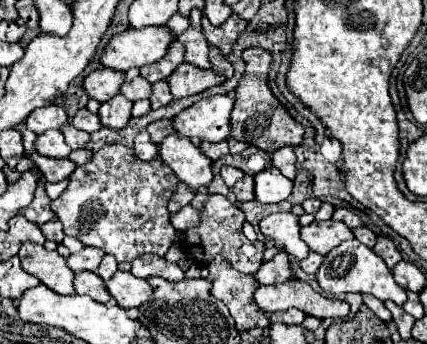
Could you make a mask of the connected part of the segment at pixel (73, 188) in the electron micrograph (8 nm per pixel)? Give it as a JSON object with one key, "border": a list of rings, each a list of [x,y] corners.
{"border":[[[104,145],[102,149],[92,153],[92,159],[86,165],[80,165],[70,175],[66,191],[56,201],[52,201],[52,211],[56,213],[58,221],[62,221],[64,233],[68,237],[76,237],[88,247],[98,247],[104,253],[114,255],[116,261],[132,261],[142,253],[158,253],[164,257],[166,251],[176,243],[176,231],[170,223],[170,211],[166,209],[174,187],[180,183],[172,175],[174,173],[164,167],[158,157],[146,163],[136,159],[130,147]]]}

